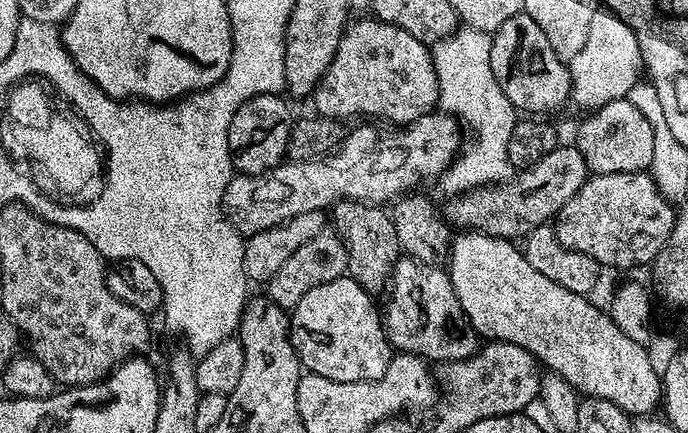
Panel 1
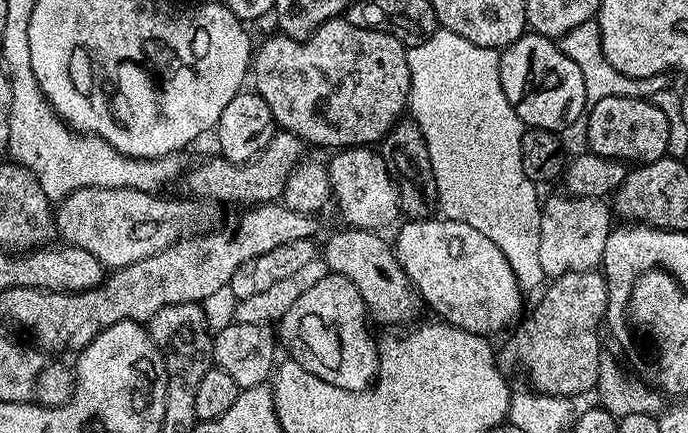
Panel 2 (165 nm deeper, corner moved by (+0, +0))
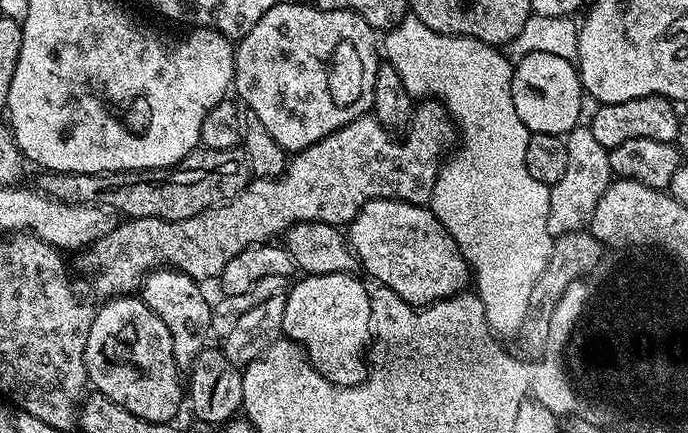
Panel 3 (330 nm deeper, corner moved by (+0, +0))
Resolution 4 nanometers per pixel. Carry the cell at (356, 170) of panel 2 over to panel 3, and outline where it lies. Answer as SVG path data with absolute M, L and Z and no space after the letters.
M431 98L425 99L424 104L415 109L412 113L410 127L403 133L404 141L399 144L395 140L397 138L387 128L384 128L375 119L372 114L367 116L359 116L354 122L350 122L346 126L342 126L334 134L330 134L326 138L322 138L318 142L314 142L310 147L302 149L295 153L287 161L286 171L282 176L273 176L271 178L256 178L249 183L248 187L240 192L232 200L225 200L224 203L216 205L214 208L208 208L202 214L194 214L194 218L186 218L185 220L163 220L162 218L128 218L123 222L117 223L116 228L102 238L96 244L91 245L90 252L96 255L96 292L100 298L115 298L118 296L131 296L143 285L144 277L150 272L155 272L157 268L176 268L179 272L184 272L190 278L194 278L198 282L204 280L215 281L219 277L220 271L226 266L226 262L230 262L230 258L234 258L234 254L242 254L242 250L246 250L252 244L267 244L275 241L277 238L283 237L288 229L293 228L295 224L302 222L322 222L323 224L335 224L337 226L347 226L352 223L352 219L362 210L362 206L366 206L366 202L371 200L401 200L407 204L427 205L432 199L432 191L434 190L434 182L440 173L442 157L445 155L444 148L451 149L457 143L458 132L454 127L454 121L448 115L448 111L444 105L438 100Z

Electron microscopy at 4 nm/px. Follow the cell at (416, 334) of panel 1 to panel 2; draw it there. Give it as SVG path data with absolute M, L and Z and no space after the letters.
M347 226L341 227L341 229L341 232L334 233L325 244L322 244L322 259L325 266L328 267L329 273L344 276L350 282L354 282L358 294L362 294L365 313L373 321L376 319L378 323L384 324L380 326L408 326L419 321L421 319L420 308L422 309L420 292L410 282L406 270L402 270L402 266L397 262L393 245L389 241L387 244L380 237L383 235L379 231L367 232L364 228Z

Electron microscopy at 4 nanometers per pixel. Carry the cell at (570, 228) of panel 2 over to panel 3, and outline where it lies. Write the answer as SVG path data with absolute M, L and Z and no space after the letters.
M577 126L566 136L566 174L558 178L558 182L548 189L550 194L550 210L548 211L548 229L555 238L562 234L570 234L587 229L592 223L592 215L600 201L600 195L611 186L613 182L612 167L608 157L608 149L602 146L602 142L594 139L591 127Z

